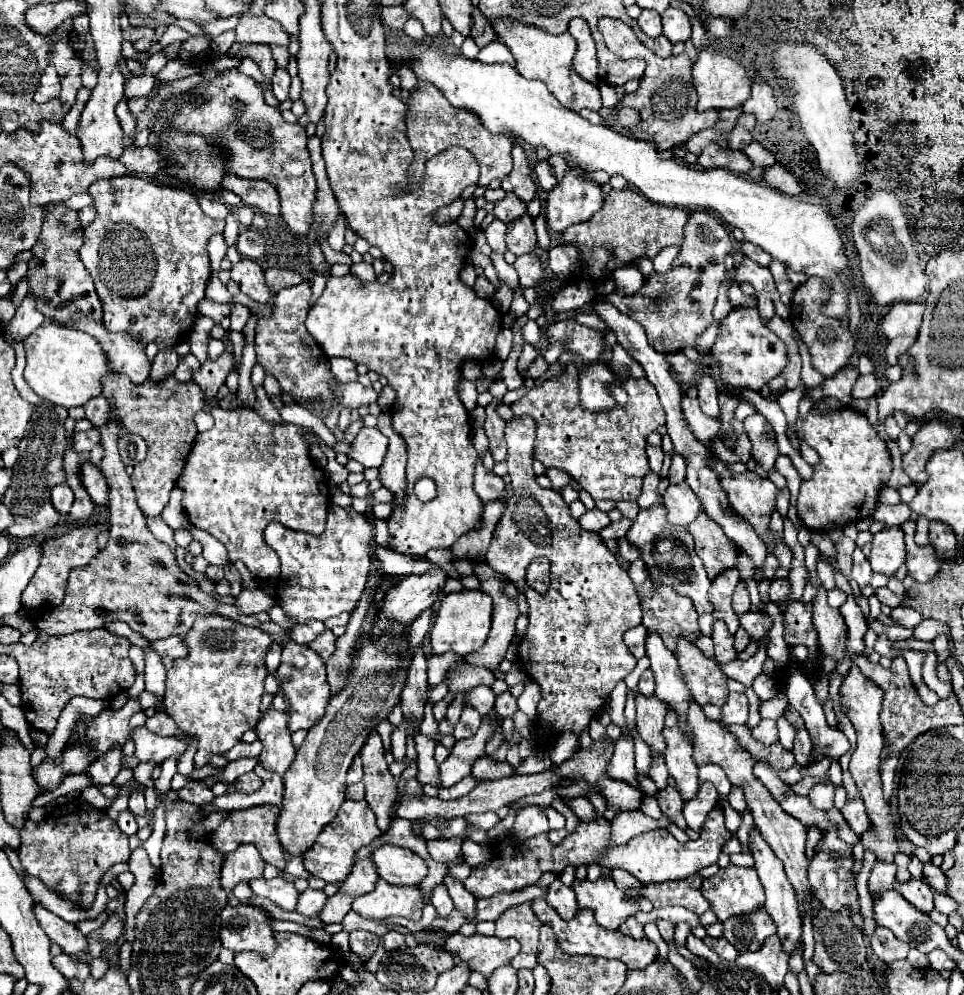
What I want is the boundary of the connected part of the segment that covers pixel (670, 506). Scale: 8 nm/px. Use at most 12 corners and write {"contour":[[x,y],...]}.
{"contour":[[671,484],[663,494],[667,520],[689,526],[701,502],[685,484]]}

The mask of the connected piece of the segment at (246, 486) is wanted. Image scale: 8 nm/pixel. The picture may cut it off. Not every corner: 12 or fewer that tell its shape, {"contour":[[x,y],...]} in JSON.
{"contour":[[211,410],[177,480],[193,526],[277,578],[271,522],[321,534],[305,428]]}

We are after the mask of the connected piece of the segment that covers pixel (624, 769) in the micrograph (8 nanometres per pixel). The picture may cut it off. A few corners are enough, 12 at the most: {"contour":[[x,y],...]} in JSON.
{"contour":[[627,694],[627,734],[615,742],[609,776],[637,784],[635,704]]}

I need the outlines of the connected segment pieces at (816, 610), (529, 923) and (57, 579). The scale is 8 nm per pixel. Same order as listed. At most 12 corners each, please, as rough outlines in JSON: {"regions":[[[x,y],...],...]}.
{"regions":[[[819,586],[813,626],[823,654],[841,662],[849,630],[841,612],[827,604]],[[529,902],[507,908],[495,936],[517,938],[513,968],[535,968],[521,958],[537,954],[541,922]],[[87,526],[53,536],[23,606],[59,606],[73,568],[99,552]]]}

